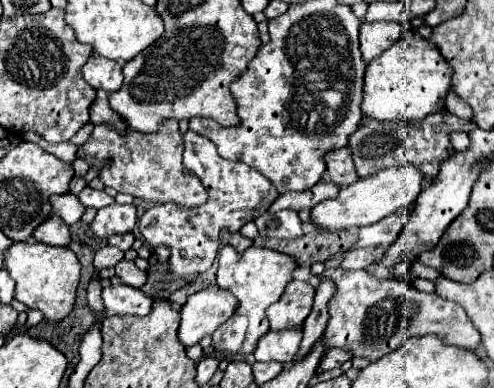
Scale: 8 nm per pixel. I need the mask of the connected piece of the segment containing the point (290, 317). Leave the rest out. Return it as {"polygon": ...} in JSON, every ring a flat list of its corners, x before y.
{"polygon":[[290,280,286,284,286,290,284,290,282,298,266,310,270,330,298,328,312,310,314,292,316,290,308,282]]}

